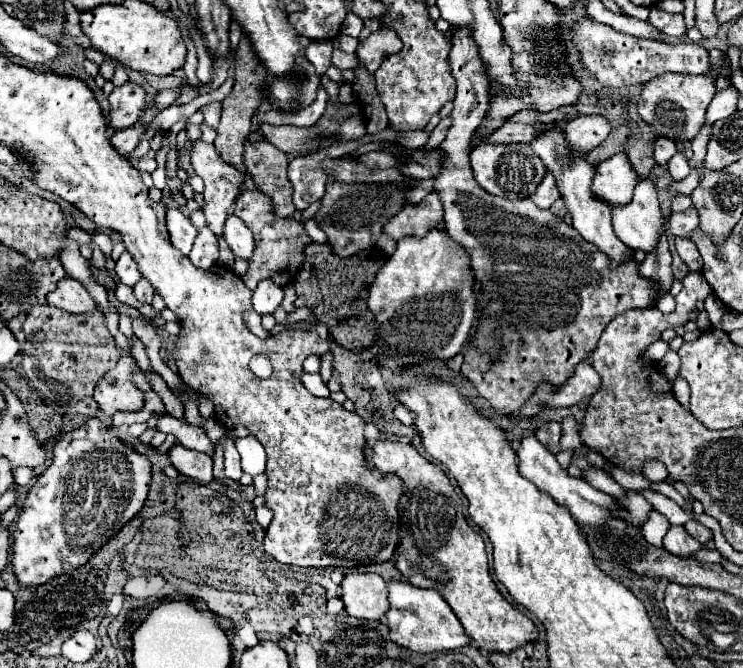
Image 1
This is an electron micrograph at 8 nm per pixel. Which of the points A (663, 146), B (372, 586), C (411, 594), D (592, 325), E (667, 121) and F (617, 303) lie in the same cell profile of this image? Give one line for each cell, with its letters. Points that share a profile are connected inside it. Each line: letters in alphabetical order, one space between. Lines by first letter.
A
B
C
D F
E

